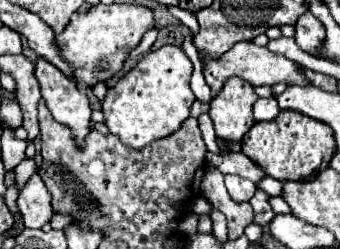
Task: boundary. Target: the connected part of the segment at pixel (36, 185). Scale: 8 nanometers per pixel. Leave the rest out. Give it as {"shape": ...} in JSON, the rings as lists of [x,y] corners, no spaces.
{"shape":[[[33,174],[21,188],[17,208],[23,216],[25,228],[43,228],[51,220],[51,194],[47,192],[39,174]]]}

